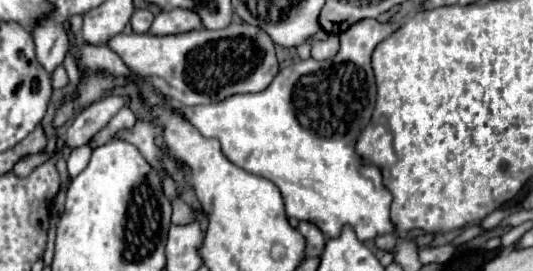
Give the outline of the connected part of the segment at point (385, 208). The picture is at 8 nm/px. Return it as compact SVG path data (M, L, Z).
M361 20L349 30L341 32L341 48L337 56L329 60L301 60L279 72L279 76L257 94L237 94L229 96L221 104L207 104L201 108L179 108L179 112L193 122L193 126L205 138L217 138L225 156L241 166L243 170L271 180L285 198L285 210L289 218L309 220L327 234L327 238L337 238L343 226L353 226L361 242L375 240L383 234L393 234L395 224L389 216L391 192L383 184L383 174L373 164L363 164L361 156L355 152L357 138L363 124L371 120L375 110L377 86L371 68L371 54L385 38L389 38L399 28L399 22L381 24L377 20Z

